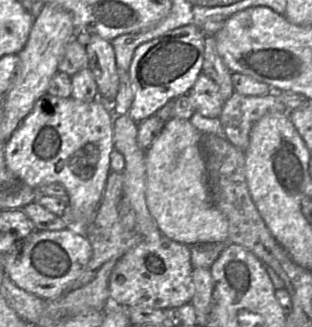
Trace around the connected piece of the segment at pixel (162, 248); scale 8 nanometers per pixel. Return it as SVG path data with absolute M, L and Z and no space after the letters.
M162 235L156 241L144 241L124 254L116 263L110 279L110 300L115 304L129 309L132 307L147 307L153 309L170 309L190 303L194 295L193 266L190 247L175 242Z

